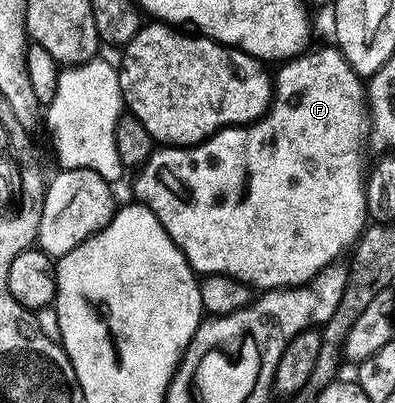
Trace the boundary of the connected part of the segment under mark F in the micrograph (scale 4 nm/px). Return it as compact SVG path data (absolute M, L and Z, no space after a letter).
M337 47L307 50L300 56L287 60L273 77L274 99L270 101L270 108L266 115L255 120L253 124L222 128L215 132L208 140L200 144L189 146L158 146L152 155L137 169L134 180L133 199L142 204L156 218L160 218L160 226L168 230L172 242L184 254L186 261L194 267L195 273L202 276L224 274L236 278L240 282L249 284L254 290L269 290L271 288L294 288L299 284L306 284L319 270L327 268L329 264L339 259L341 252L346 253L357 243L362 235L362 229L367 227L366 214L366 182L364 168L362 172L362 140L368 136L368 105L363 77L352 70L352 66L342 57Z

